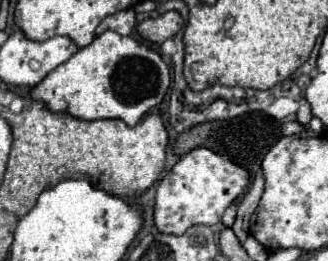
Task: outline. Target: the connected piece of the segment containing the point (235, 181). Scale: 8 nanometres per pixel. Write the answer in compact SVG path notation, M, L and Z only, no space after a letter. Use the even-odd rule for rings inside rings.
M197 147L183 155L173 169L159 181L155 195L155 227L165 235L183 235L193 225L215 225L223 211L245 193L251 183L247 167L233 163L227 155L219 155L207 147Z

